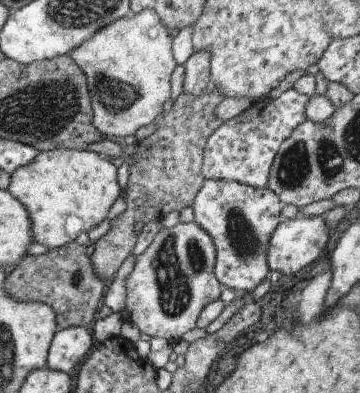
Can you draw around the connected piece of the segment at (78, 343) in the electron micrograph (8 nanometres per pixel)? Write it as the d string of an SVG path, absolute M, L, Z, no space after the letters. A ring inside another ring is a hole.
M86 327L58 329L49 347L47 366L55 371L73 373L92 346L93 337Z

